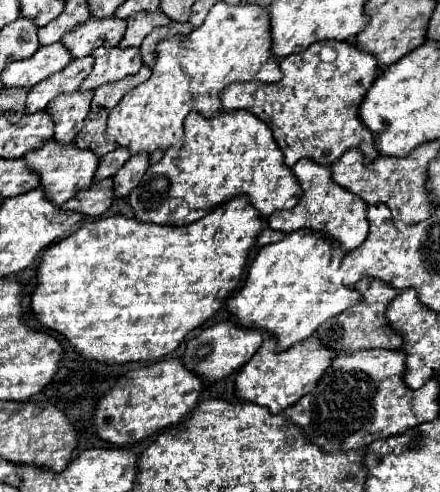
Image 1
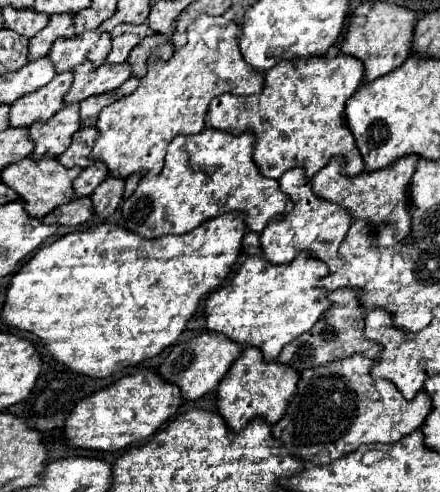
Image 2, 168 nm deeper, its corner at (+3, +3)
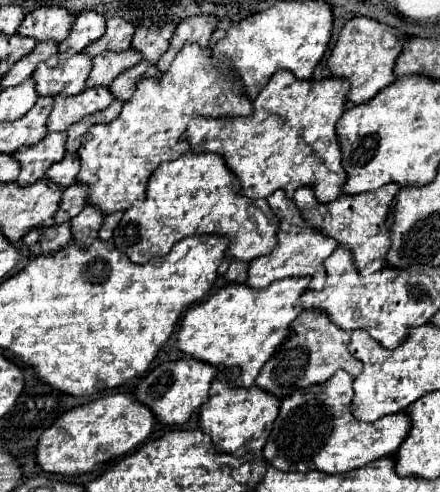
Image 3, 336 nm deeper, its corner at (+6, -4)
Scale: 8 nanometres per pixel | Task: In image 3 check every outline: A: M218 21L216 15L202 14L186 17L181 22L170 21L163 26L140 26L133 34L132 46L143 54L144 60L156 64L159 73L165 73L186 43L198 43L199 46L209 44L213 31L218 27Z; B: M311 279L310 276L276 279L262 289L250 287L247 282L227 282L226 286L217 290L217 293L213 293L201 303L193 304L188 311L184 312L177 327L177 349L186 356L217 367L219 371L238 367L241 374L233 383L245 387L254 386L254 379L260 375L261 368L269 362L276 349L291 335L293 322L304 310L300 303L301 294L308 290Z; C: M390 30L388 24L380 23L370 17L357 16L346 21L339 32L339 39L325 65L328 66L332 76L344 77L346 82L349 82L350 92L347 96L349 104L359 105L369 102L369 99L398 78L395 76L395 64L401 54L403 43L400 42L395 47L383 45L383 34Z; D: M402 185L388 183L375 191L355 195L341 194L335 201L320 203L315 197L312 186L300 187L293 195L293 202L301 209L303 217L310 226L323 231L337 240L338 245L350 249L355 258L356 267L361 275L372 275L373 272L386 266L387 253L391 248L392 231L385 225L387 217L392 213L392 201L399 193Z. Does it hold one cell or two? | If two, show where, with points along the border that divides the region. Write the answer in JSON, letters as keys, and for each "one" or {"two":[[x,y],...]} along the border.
{"A":{"two":[[178,22],[172,32],[168,47],[156,64]]},"B":"one","C":"one","D":"one"}

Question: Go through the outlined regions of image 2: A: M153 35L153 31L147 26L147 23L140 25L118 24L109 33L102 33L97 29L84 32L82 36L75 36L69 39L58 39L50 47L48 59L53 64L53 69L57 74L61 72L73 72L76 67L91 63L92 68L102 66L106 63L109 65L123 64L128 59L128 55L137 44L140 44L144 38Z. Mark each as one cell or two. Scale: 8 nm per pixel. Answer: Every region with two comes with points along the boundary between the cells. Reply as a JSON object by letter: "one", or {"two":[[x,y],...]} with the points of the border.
{"A":{"two":[[109,32],[111,44],[109,52],[104,59],[105,62]]}}

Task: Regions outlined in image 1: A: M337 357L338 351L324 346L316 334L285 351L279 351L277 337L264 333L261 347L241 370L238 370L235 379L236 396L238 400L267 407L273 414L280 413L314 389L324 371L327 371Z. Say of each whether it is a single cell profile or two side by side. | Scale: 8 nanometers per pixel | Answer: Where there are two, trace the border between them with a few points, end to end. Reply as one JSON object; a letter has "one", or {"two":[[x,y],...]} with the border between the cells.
{"A":"one"}

